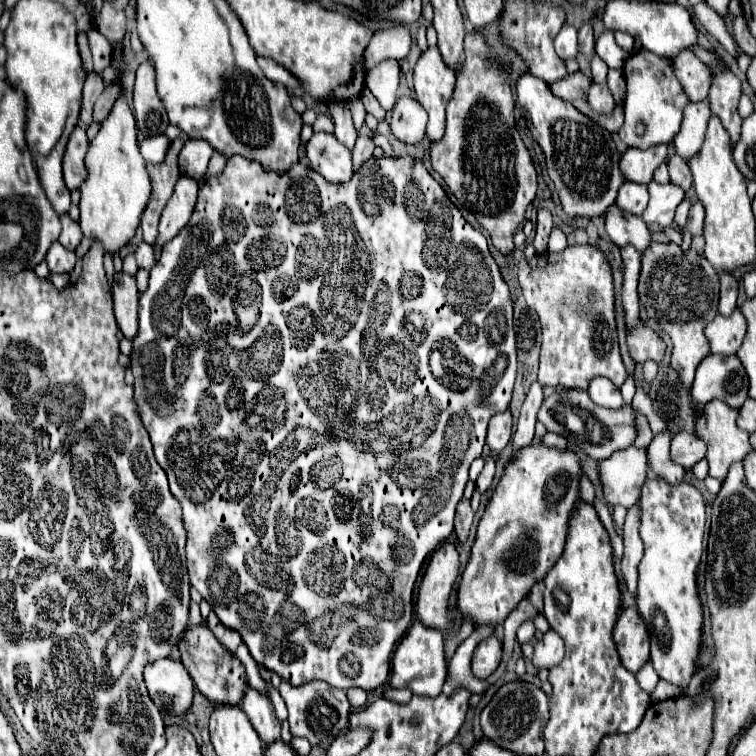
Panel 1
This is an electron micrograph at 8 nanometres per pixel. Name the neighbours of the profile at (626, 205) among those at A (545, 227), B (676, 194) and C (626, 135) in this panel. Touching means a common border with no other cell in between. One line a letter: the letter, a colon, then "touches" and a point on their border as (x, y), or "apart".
A: apart
B: touches (647, 201)
C: apart

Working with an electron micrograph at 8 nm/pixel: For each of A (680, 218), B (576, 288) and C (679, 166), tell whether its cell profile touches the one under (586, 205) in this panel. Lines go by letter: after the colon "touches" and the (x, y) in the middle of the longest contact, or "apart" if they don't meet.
A: apart
B: apart
C: apart

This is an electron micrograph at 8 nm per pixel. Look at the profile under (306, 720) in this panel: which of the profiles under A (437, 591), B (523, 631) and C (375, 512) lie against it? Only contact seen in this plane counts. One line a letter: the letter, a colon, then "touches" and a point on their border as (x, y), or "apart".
A: apart
B: apart
C: touches (314, 680)

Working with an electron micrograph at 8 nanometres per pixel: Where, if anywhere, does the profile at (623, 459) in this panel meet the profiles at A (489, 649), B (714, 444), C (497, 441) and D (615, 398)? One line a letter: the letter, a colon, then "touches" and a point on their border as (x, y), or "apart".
A: apart
B: apart
C: apart
D: apart

